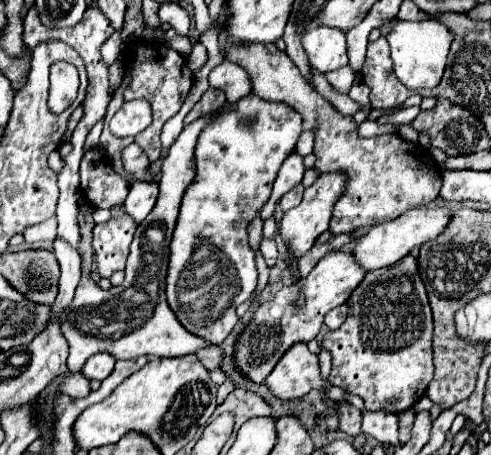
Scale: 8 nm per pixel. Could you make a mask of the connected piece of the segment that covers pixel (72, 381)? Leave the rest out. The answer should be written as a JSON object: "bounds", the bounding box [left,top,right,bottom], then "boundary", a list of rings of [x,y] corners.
{"bounds":[58,372,90,398],"boundary":[[[76,372],[76,374],[64,376],[58,390],[66,396],[72,396],[72,398],[84,398],[90,394],[90,382],[80,372]]]}

